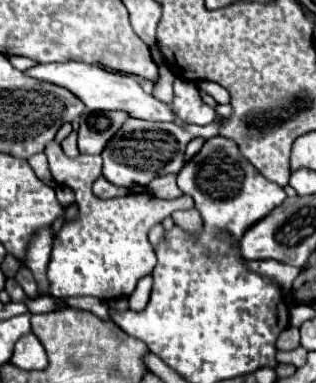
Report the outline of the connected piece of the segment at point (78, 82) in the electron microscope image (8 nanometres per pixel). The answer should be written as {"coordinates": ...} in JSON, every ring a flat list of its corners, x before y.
{"coordinates":[[85,62,39,64,39,66,31,68,31,70,27,70,25,74,71,90,77,98,83,100,83,104,89,110,123,110,131,118,151,120,151,122,173,122,175,120,171,106,165,104,165,102,161,102,161,100,157,100,157,98,153,98,151,94,145,94,137,80,133,80,127,74,109,72,109,70,105,70,103,66,97,66,97,64,85,64]]}

